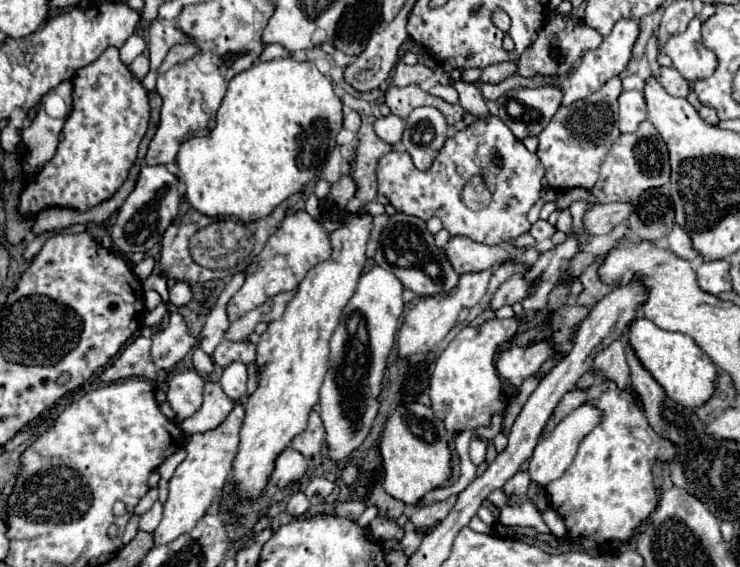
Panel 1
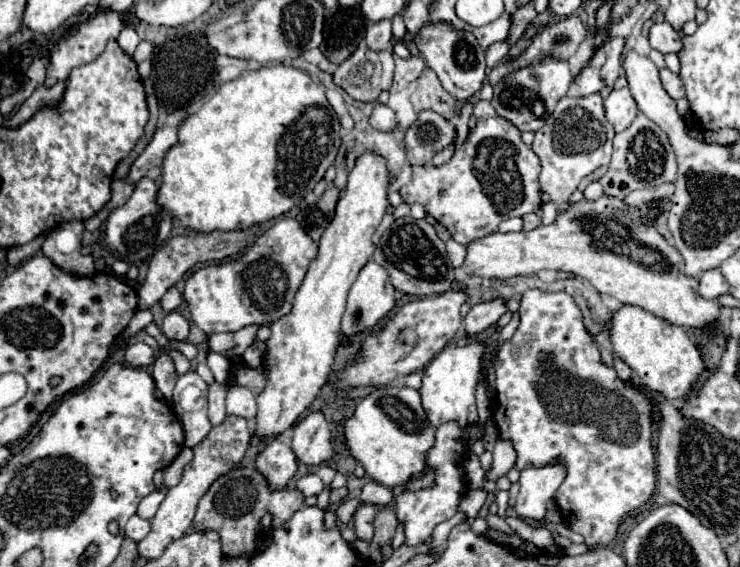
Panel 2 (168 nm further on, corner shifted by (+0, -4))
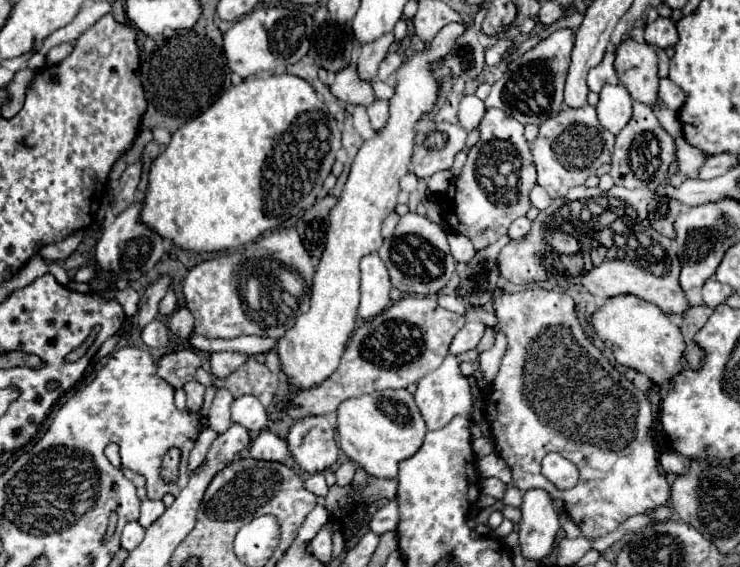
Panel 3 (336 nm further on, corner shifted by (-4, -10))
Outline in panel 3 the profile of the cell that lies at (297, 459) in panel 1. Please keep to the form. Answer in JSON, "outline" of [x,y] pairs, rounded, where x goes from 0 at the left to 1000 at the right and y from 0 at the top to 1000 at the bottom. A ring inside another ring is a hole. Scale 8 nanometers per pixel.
{"outline":[[[355,758],[345,776],[339,776],[336,801],[339,801],[339,808],[372,811],[372,815],[388,815],[388,808],[391,808],[385,776],[380,776],[377,769],[372,769],[364,758]]]}

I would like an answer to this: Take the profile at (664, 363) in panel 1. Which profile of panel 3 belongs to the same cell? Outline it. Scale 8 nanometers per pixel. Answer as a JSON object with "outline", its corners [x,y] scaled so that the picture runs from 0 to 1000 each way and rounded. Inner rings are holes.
{"outline":[[[855,519],[826,522],[799,554],[799,571],[818,610],[828,617],[828,628],[839,646],[874,660],[885,677],[904,674],[920,653],[926,621],[923,589],[885,536]]]}

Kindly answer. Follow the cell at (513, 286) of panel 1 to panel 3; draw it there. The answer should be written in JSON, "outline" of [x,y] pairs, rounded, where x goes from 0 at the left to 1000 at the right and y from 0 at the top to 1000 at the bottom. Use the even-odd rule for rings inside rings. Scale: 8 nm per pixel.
{"outline":[[[631,568],[631,571],[615,589],[615,596],[612,596],[609,610],[607,610],[607,624],[609,624],[609,628],[620,628],[620,624],[642,614],[645,603],[647,603],[647,596],[653,593],[653,582],[655,582],[655,575],[653,575],[650,568]]]}

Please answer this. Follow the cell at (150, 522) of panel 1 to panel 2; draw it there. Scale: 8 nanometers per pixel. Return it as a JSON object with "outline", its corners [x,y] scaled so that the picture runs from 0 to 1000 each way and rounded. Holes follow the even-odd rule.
{"outline":[[[177,910],[172,928],[169,928],[169,945],[182,952],[182,956],[191,956],[204,935],[204,921],[201,917],[193,917],[188,910]]]}

